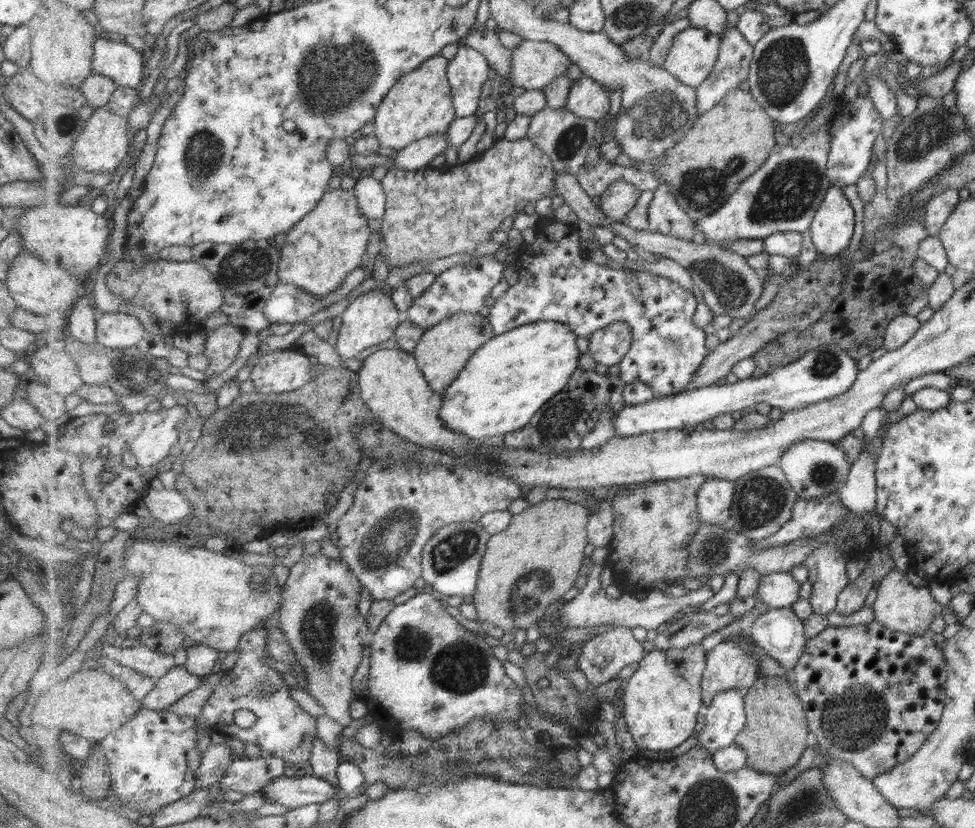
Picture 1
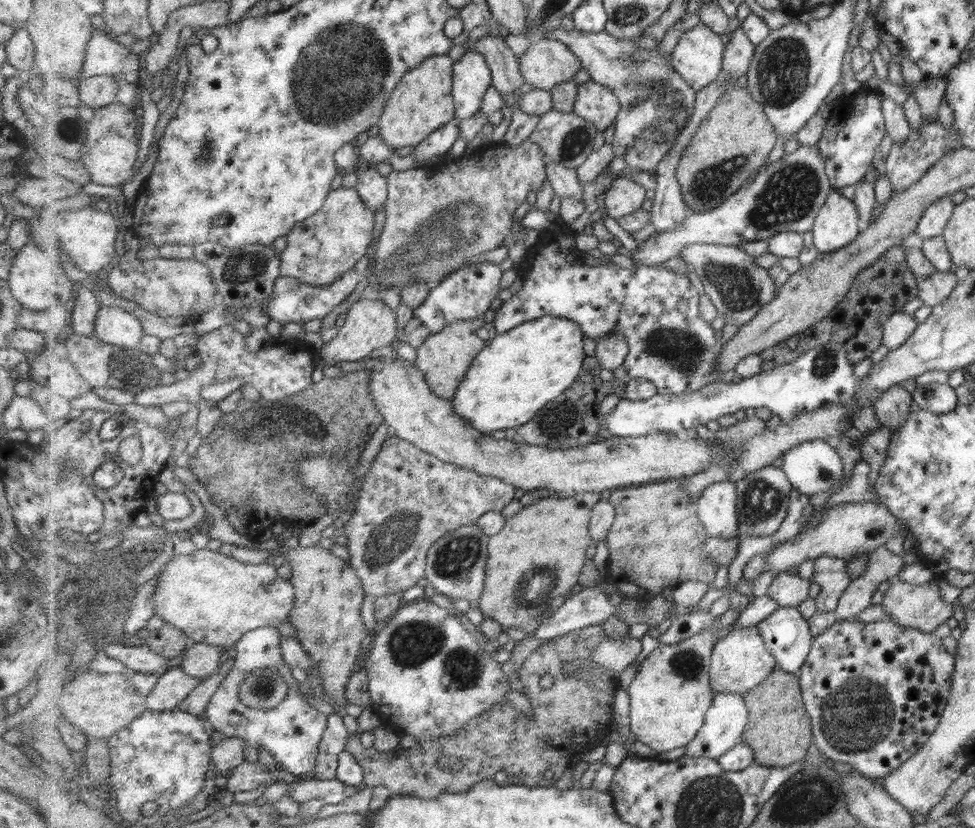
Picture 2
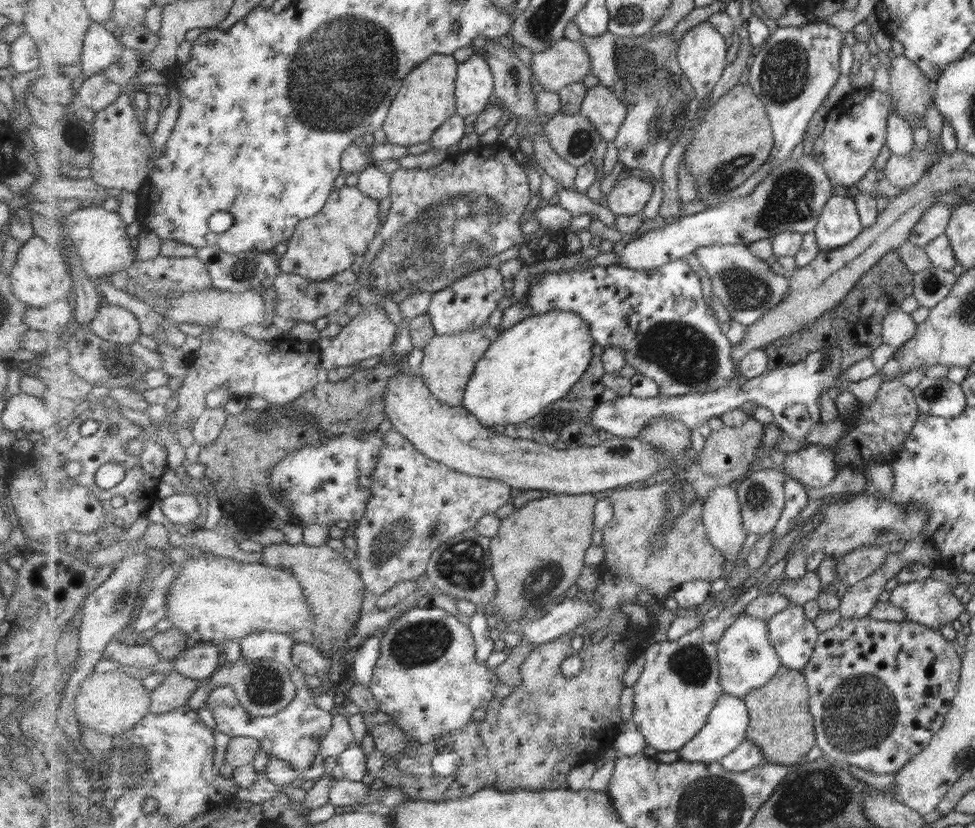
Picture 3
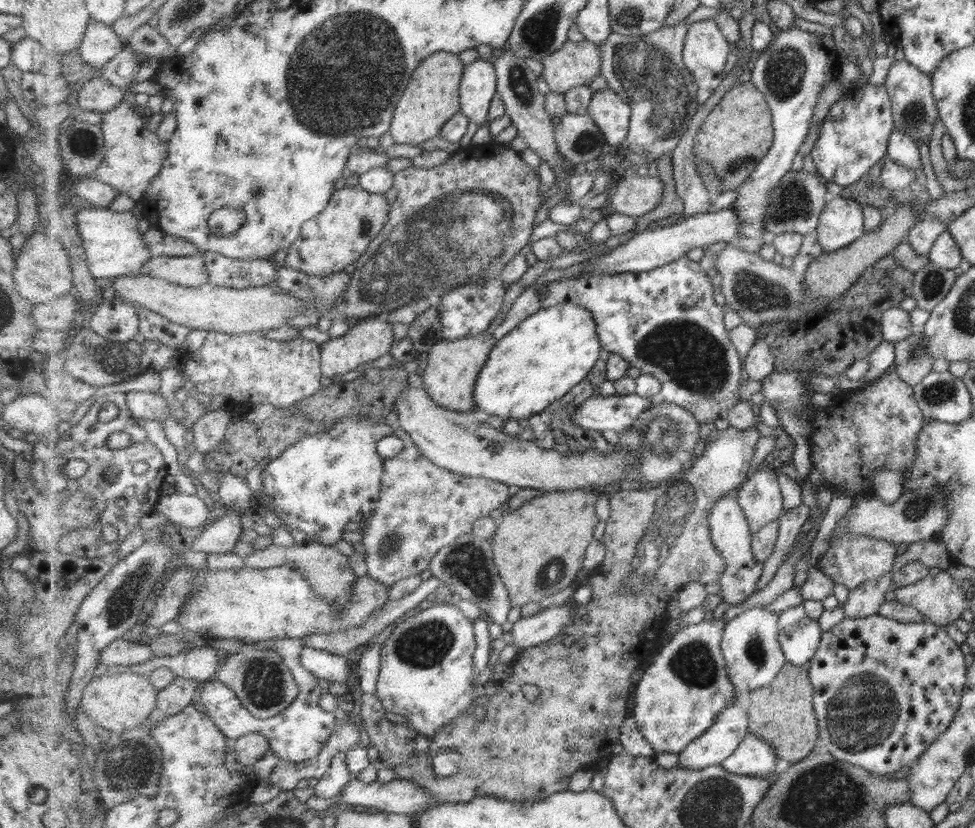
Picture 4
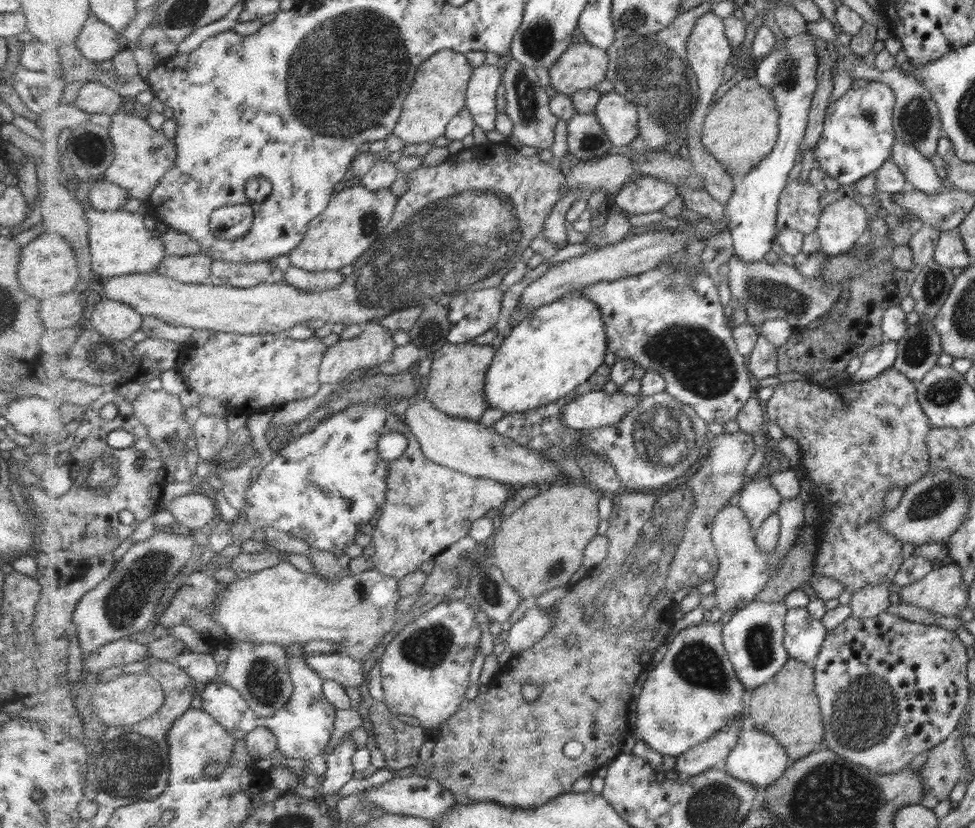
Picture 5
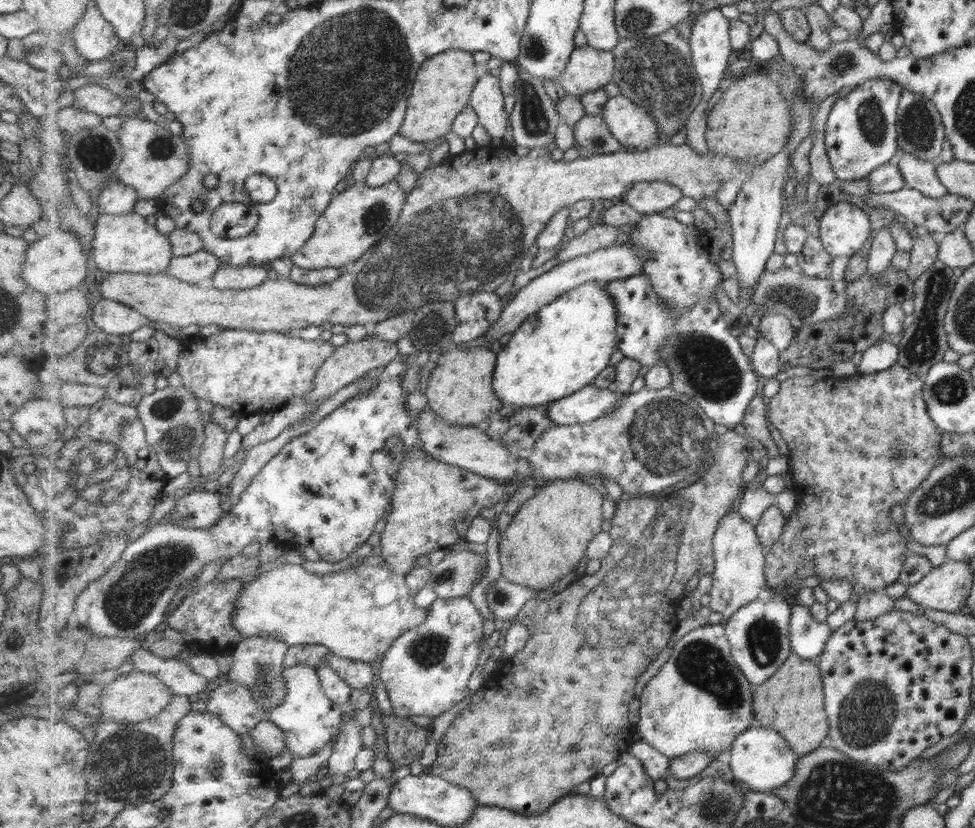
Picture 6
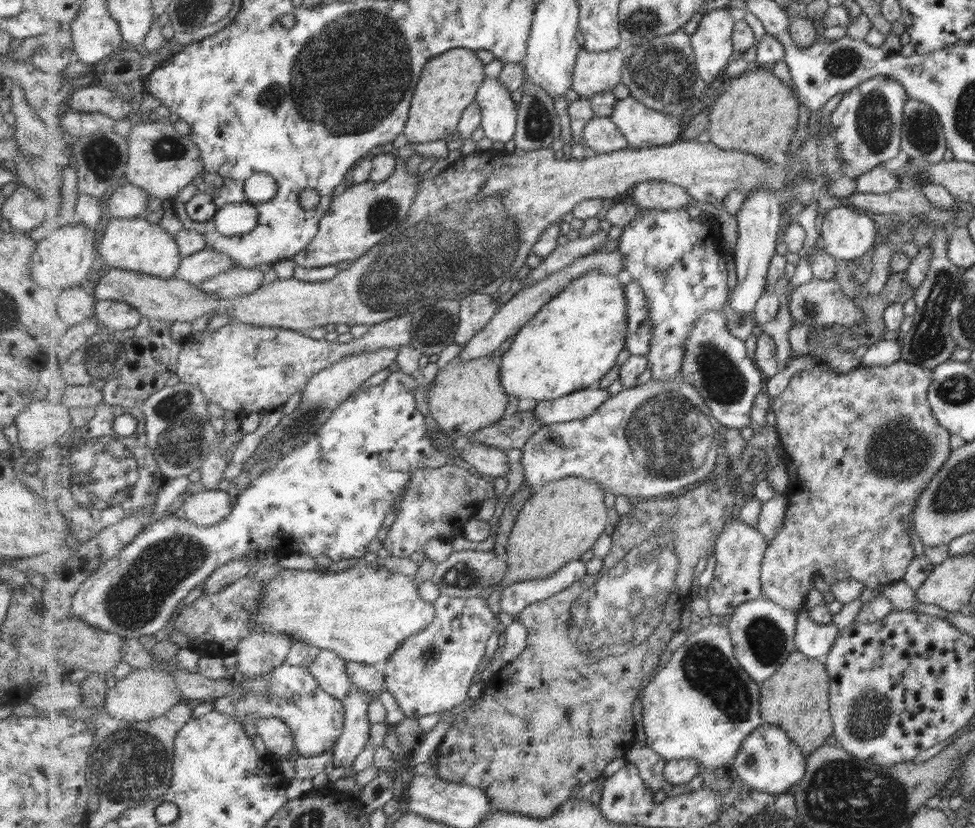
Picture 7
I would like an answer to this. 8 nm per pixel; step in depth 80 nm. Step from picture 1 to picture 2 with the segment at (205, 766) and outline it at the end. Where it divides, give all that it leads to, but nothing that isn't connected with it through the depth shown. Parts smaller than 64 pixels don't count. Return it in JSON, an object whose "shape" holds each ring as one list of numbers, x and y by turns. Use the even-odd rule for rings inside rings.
{"shape":[[224,737,219,744,213,745,213,756,210,766,216,768,219,775,229,775,238,764,245,762,245,739]]}

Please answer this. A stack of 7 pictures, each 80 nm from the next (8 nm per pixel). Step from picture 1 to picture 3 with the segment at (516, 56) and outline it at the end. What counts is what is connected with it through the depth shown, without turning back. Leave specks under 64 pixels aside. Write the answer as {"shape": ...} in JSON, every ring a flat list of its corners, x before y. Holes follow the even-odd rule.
{"shape":[[559,40,547,50,533,54,531,61,530,67,537,86,555,93,570,84,581,82,585,76,592,73,592,58,582,41]]}

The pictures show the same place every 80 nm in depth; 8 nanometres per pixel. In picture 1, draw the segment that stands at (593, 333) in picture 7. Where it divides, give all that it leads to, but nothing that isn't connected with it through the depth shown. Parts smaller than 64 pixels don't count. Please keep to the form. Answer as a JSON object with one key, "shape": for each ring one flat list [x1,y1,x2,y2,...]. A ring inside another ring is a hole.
{"shape":[[541,320,539,323,525,324,505,334,495,335,477,351,457,380,449,385,443,397,440,418,455,432,464,432,476,442,497,434,519,431,529,424,533,414,541,406,557,396,564,386,569,384,571,376,577,371,579,362,578,334,568,324,553,320]]}

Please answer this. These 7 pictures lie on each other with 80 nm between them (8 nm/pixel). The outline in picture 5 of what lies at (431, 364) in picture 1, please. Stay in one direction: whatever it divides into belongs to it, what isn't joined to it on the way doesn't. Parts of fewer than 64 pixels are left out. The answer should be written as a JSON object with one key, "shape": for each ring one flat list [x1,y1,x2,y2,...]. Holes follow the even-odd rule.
{"shape":[[471,341,447,343,436,350,432,357,432,369,424,381,423,394,435,407,449,416,479,421,483,412,492,408,486,400,485,384,495,355,496,343,481,345]]}

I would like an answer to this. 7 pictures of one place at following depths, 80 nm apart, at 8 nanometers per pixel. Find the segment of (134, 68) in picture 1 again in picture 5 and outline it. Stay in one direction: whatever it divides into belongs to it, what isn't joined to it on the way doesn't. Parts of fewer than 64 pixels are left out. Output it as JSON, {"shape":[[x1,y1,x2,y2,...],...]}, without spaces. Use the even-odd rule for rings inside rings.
{"shape":[[93,12,85,23,81,35,77,37,76,46,81,49,85,58,99,65,109,58,114,58,115,54,121,50,120,36,121,34,112,25,101,20]]}

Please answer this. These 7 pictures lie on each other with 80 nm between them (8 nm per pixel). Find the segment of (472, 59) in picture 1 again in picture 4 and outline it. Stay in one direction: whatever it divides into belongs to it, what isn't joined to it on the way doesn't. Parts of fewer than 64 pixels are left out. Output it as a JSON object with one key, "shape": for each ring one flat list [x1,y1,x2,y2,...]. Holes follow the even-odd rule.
{"shape":[[479,59,468,64,460,86,461,111,478,126,488,126,489,111,497,94,498,78,494,63]]}

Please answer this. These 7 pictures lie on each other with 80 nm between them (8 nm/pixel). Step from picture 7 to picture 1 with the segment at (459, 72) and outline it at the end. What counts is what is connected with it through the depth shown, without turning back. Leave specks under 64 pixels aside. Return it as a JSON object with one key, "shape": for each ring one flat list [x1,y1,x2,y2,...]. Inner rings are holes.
{"shape":[[432,56,415,71,408,72,396,82,380,104,374,120,372,134,379,139,381,146,398,151,427,136,448,132,457,117,452,85,449,84,449,63,448,57]]}

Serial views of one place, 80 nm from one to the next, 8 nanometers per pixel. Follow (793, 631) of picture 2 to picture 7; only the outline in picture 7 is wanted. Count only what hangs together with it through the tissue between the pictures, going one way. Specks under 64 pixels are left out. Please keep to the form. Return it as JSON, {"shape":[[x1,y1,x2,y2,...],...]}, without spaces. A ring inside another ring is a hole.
{"shape":[[803,607,798,613,795,635,796,650,809,658,824,659,834,647,837,638,836,624,817,624]]}

